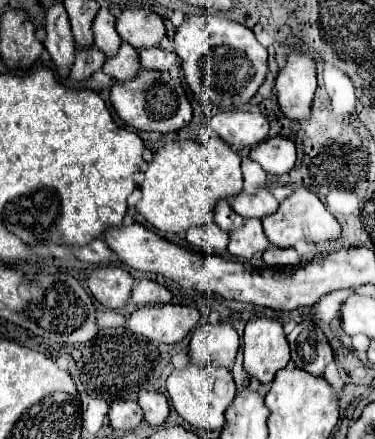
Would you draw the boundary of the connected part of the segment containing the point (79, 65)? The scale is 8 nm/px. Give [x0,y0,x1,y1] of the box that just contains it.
[70,48,106,82]

